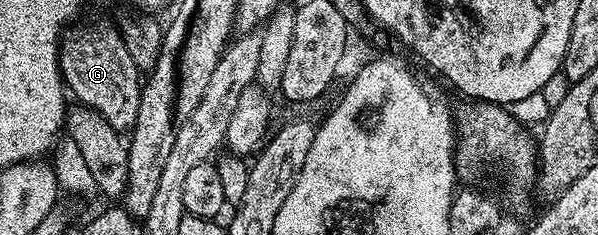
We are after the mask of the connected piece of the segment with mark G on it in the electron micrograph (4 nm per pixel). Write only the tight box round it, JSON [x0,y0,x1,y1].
[60,23,142,132]

